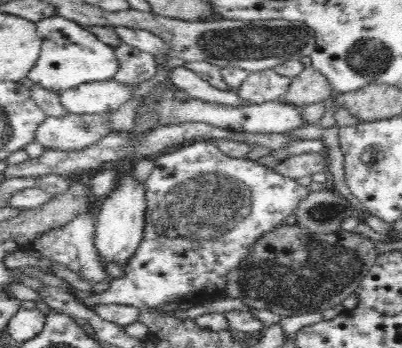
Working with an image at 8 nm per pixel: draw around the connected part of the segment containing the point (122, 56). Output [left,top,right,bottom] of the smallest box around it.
[113,41,159,88]

